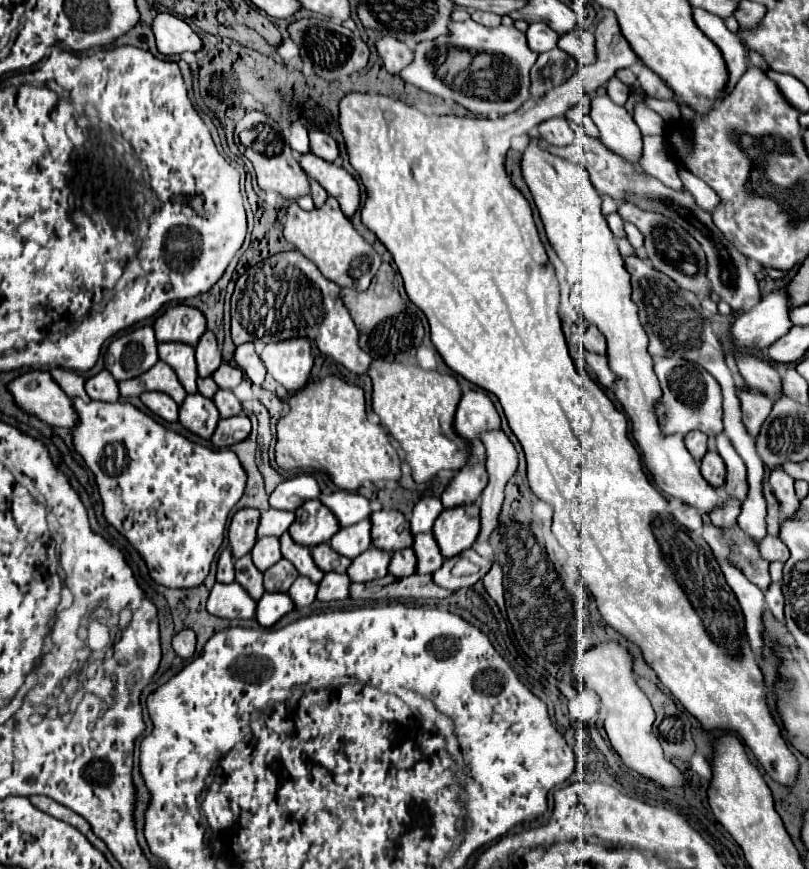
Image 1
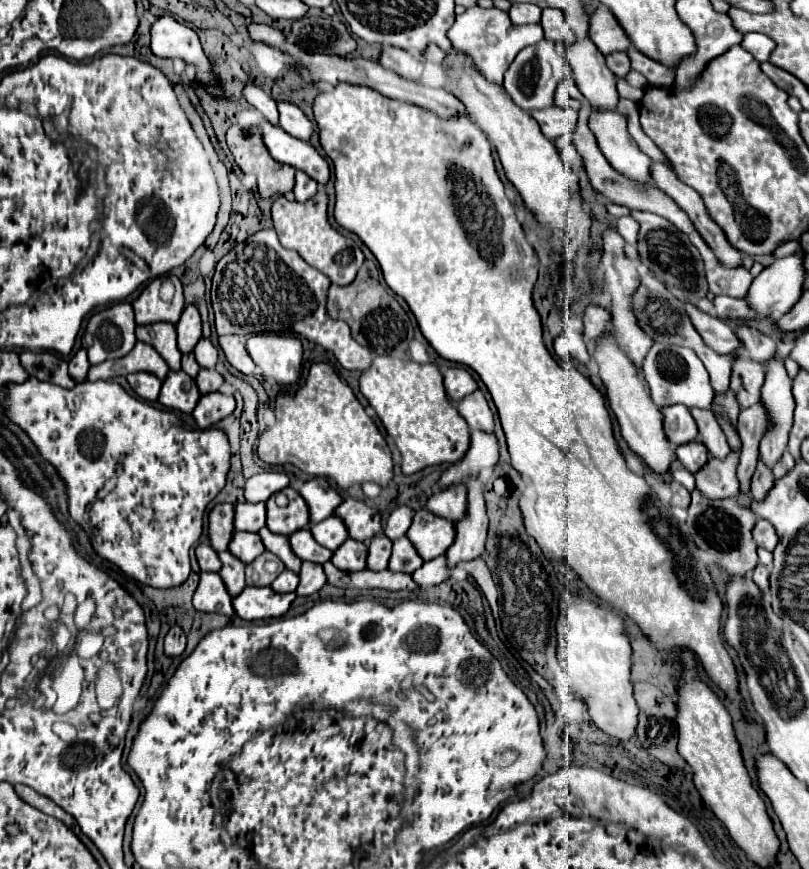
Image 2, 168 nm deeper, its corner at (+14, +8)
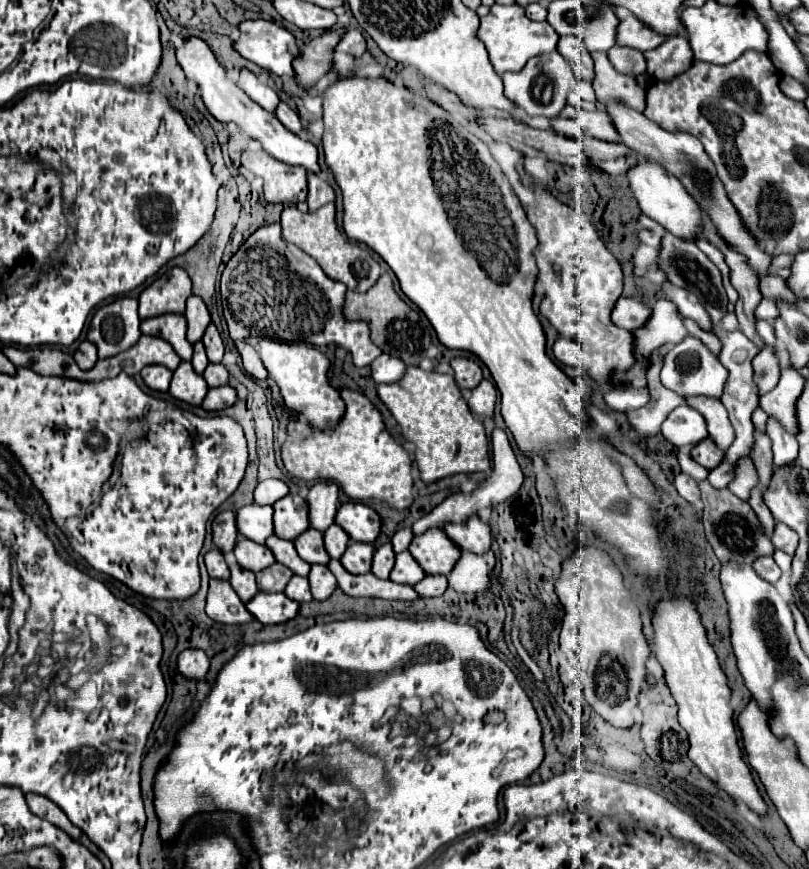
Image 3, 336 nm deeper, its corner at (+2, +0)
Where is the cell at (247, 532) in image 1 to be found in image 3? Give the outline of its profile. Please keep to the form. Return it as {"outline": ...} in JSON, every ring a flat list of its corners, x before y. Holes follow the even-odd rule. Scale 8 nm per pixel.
{"outline":[[222,511,216,515,214,523,212,523,212,539,214,545,222,551,222,553,230,553,236,545,236,537,238,537,238,529,236,529,236,515,232,511]]}

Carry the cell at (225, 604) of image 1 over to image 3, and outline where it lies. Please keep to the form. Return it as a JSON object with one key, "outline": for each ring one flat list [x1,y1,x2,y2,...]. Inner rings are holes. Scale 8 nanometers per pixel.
{"outline":[[210,579,210,589,208,589,208,601,206,601,206,615,218,623,226,625,242,625,250,623,254,617,248,613,246,605,240,601,236,591,228,581,222,579],[230,605,238,607,238,613,230,613]]}

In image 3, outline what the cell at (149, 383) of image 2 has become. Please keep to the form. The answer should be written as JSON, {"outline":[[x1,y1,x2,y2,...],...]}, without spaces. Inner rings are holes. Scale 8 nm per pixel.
{"outline":[[146,365,142,369,142,379,150,389,168,391,168,385,170,385,170,379,172,379,172,371,166,369,164,365]]}

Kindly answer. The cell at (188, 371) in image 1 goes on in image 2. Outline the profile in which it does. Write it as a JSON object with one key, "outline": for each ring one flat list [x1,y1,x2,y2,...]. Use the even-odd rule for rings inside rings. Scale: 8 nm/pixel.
{"outline":[[154,323,154,325,142,325,136,327,138,341,144,341,152,345,162,359,168,363,170,371,180,371,180,359,182,353,176,345,176,327,172,323]]}

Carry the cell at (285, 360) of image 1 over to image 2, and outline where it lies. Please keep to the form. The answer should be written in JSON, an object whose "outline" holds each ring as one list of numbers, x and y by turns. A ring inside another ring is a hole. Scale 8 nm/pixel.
{"outline":[[252,335,246,341,252,361,262,369,264,377,290,385,300,377,302,341,294,335]]}

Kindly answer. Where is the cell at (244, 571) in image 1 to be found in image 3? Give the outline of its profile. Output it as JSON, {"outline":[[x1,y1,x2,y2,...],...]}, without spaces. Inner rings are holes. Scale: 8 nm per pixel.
{"outline":[[232,553,226,555,226,561,228,561,228,567,230,567,230,571,232,571,230,585,234,587,234,591,238,593,238,597,240,597,244,603,248,603,248,601,258,593,254,573,248,571,248,569,242,569,242,567,236,563,236,559,234,559]]}

